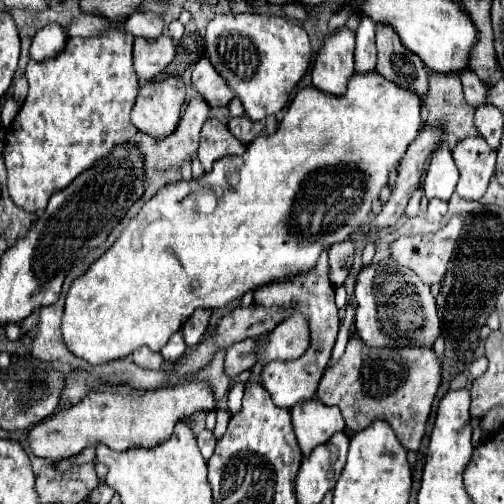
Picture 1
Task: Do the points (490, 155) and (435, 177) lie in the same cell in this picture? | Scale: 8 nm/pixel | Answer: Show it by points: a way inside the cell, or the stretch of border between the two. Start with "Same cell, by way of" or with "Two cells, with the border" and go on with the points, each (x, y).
Two cells, with the border (453, 144), (452, 156), (456, 168), (458, 168), (459, 170), (459, 180), (455, 192)

